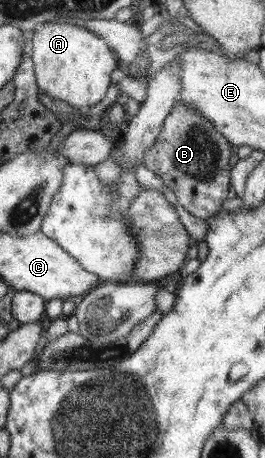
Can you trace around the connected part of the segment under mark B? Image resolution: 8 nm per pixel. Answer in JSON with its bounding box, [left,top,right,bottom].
[142,102,235,219]

